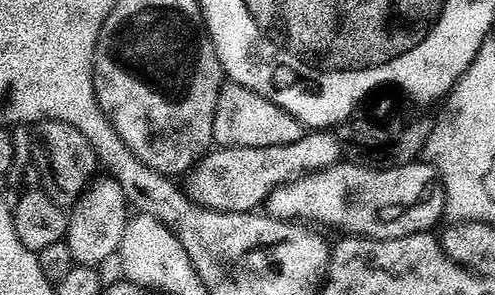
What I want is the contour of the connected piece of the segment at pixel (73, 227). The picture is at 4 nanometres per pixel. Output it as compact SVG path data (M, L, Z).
M99 178L84 192L82 198L70 209L67 222L66 243L69 250L73 250L76 265L84 268L98 269L107 259L114 257L121 246L121 238L125 238L125 230L129 219L129 201L123 187L113 179Z

